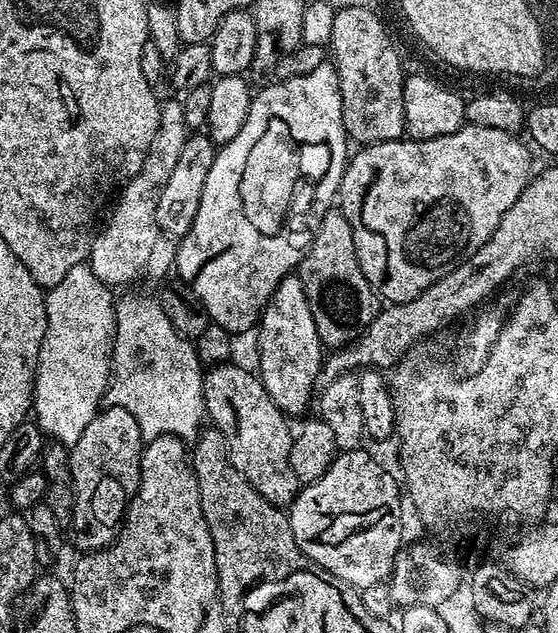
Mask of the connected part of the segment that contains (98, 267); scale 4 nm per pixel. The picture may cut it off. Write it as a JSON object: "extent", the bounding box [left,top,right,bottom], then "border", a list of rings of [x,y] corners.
{"extent":[87,99,189,286],"border":[[[179,99],[164,100],[160,106],[160,125],[158,134],[154,134],[154,142],[150,142],[150,150],[146,154],[146,162],[142,162],[142,170],[134,174],[119,189],[114,203],[111,205],[112,213],[108,221],[103,221],[102,227],[92,237],[92,249],[88,255],[87,263],[91,264],[94,274],[103,284],[117,286],[116,284],[128,284],[141,275],[145,275],[150,262],[150,249],[154,242],[162,235],[156,211],[158,210],[158,198],[162,198],[162,186],[166,186],[178,158],[182,154],[182,146],[186,146],[189,129],[186,128],[184,106]]]}

